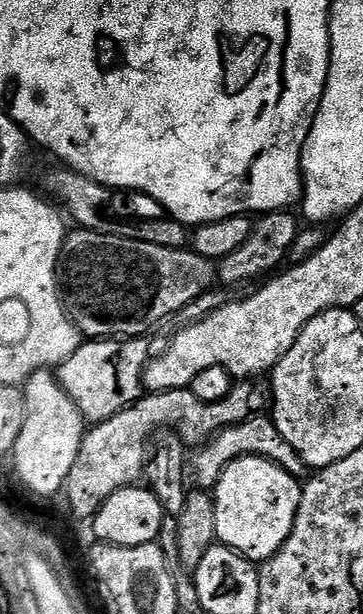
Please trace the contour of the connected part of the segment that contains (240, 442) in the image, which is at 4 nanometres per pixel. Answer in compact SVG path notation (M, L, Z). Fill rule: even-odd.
M256 413L245 420L244 423L225 428L214 439L206 445L200 446L196 451L199 452L196 455L194 452L193 455L193 479L194 482L196 479L199 482L196 484L203 489L216 487L221 473L225 473L225 469L229 465L233 465L233 461L250 455L262 459L272 459L276 465L285 468L290 475L296 477L306 476L309 471L306 461L299 456L297 449L293 449L293 445L289 445L289 441L285 441L285 437L281 437L274 418L267 413Z

